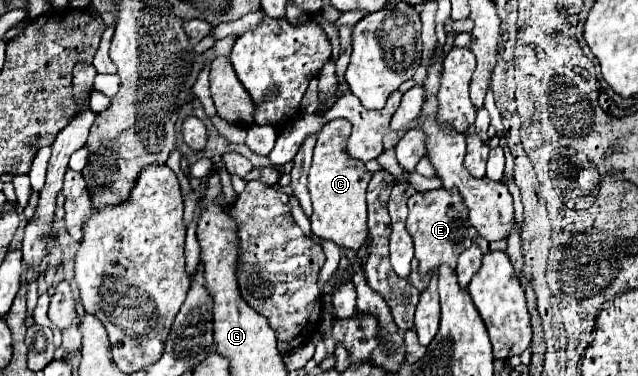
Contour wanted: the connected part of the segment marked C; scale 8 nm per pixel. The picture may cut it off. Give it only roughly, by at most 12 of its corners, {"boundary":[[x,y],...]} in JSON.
{"boundary":[[348,120],[318,132],[308,190],[312,232],[358,252],[366,186]]}

